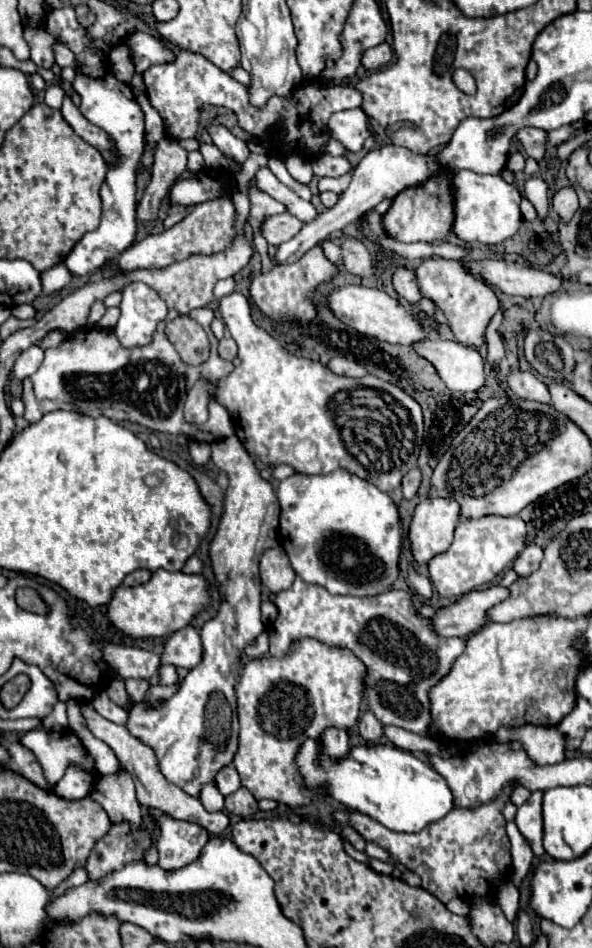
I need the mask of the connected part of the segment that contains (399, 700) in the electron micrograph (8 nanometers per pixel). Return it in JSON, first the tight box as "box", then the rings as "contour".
{"box":[270,576,464,734],"contour":[[[296,576],[292,588],[282,590],[276,594],[276,606],[278,606],[278,618],[272,624],[270,630],[270,654],[272,656],[284,656],[288,652],[288,646],[292,640],[310,636],[316,640],[322,640],[330,646],[346,646],[350,648],[368,668],[366,676],[366,696],[370,710],[376,714],[376,718],[382,724],[392,724],[406,728],[416,734],[426,734],[426,728],[430,724],[430,702],[428,702],[428,690],[450,670],[456,656],[464,650],[462,638],[442,638],[434,634],[430,628],[428,618],[420,618],[416,614],[416,608],[412,606],[410,594],[404,590],[388,590],[376,596],[334,596],[326,588],[308,584],[300,576]]]}

